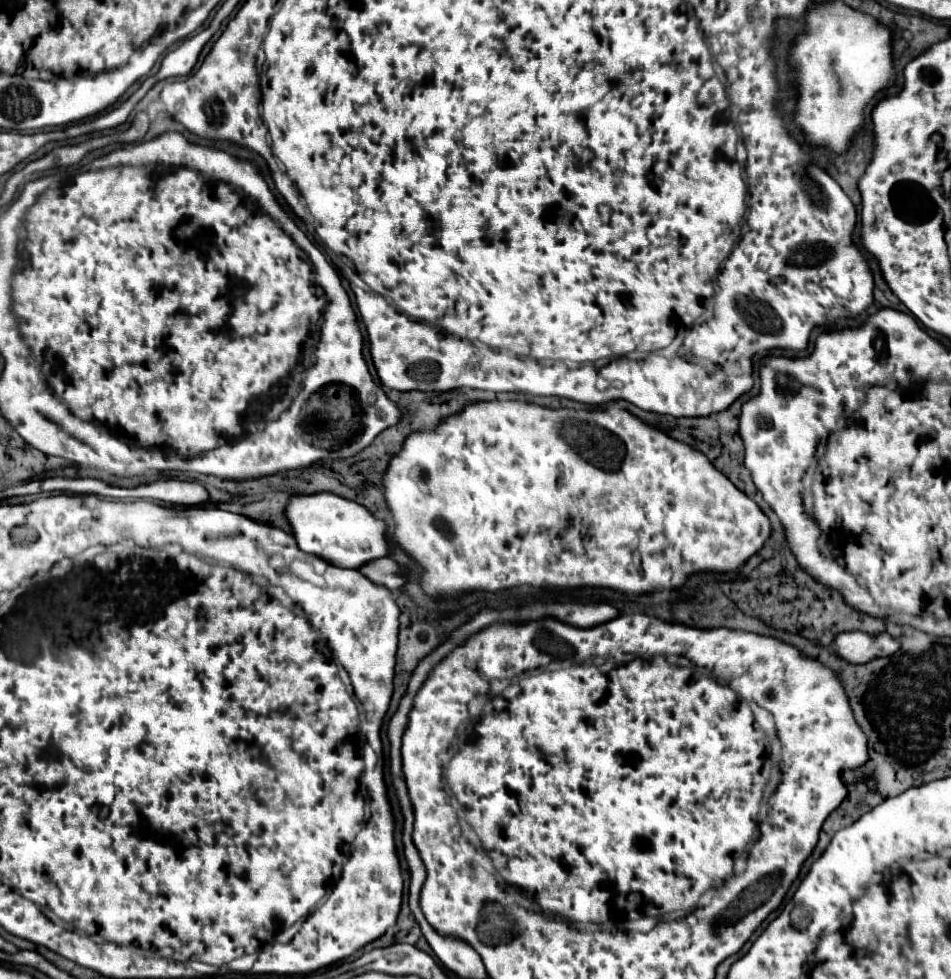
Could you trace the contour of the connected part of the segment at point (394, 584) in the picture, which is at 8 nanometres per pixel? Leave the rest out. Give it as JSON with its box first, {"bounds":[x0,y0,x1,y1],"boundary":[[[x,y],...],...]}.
{"bounds":[358,557,406,589],"boundary":[[[384,557],[384,559],[374,559],[370,563],[364,563],[360,569],[358,569],[362,575],[366,575],[372,583],[376,585],[384,585],[388,589],[400,589],[406,579],[400,575],[400,565],[394,563],[392,559]]]}

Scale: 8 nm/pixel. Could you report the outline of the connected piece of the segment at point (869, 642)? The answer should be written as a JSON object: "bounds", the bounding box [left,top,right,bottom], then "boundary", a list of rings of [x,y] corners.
{"bounds":[832,631,900,665],"boundary":[[[854,631],[854,633],[842,633],[836,635],[832,641],[832,649],[834,653],[854,665],[862,665],[872,661],[874,657],[888,657],[892,653],[896,653],[900,647],[900,643],[886,635],[868,635],[862,631]]]}

